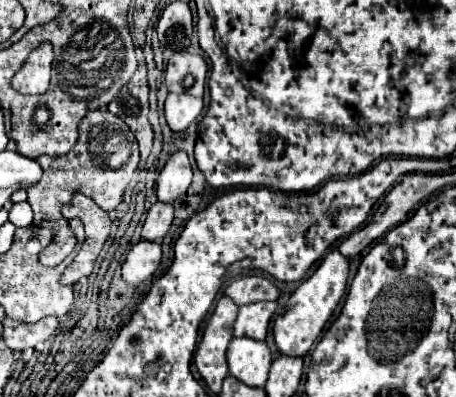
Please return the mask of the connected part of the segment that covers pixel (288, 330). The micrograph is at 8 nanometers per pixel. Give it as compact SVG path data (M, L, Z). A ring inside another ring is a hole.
M332 250L326 254L322 264L316 268L316 272L308 280L304 280L298 286L298 290L290 296L286 314L276 316L274 342L280 354L304 356L312 348L316 338L322 334L326 322L330 320L334 308L338 306L340 298L344 296L346 284L348 284L348 260L338 250Z

